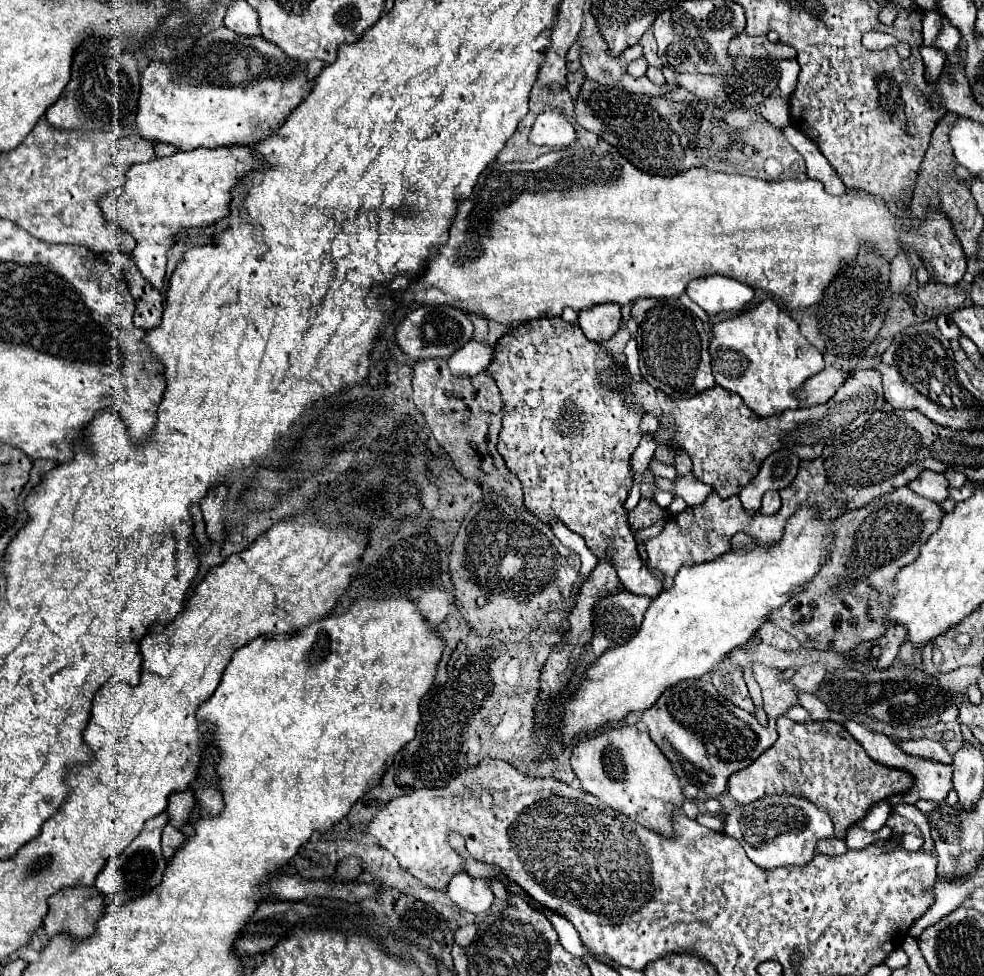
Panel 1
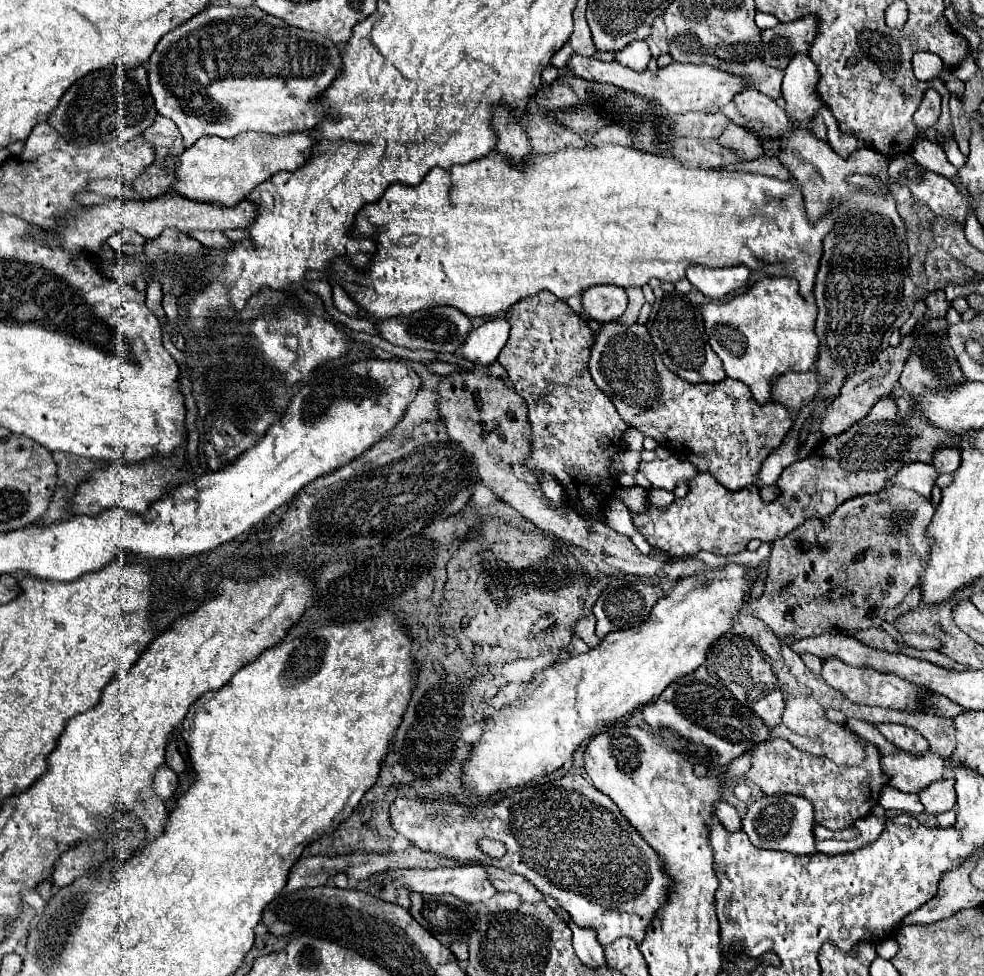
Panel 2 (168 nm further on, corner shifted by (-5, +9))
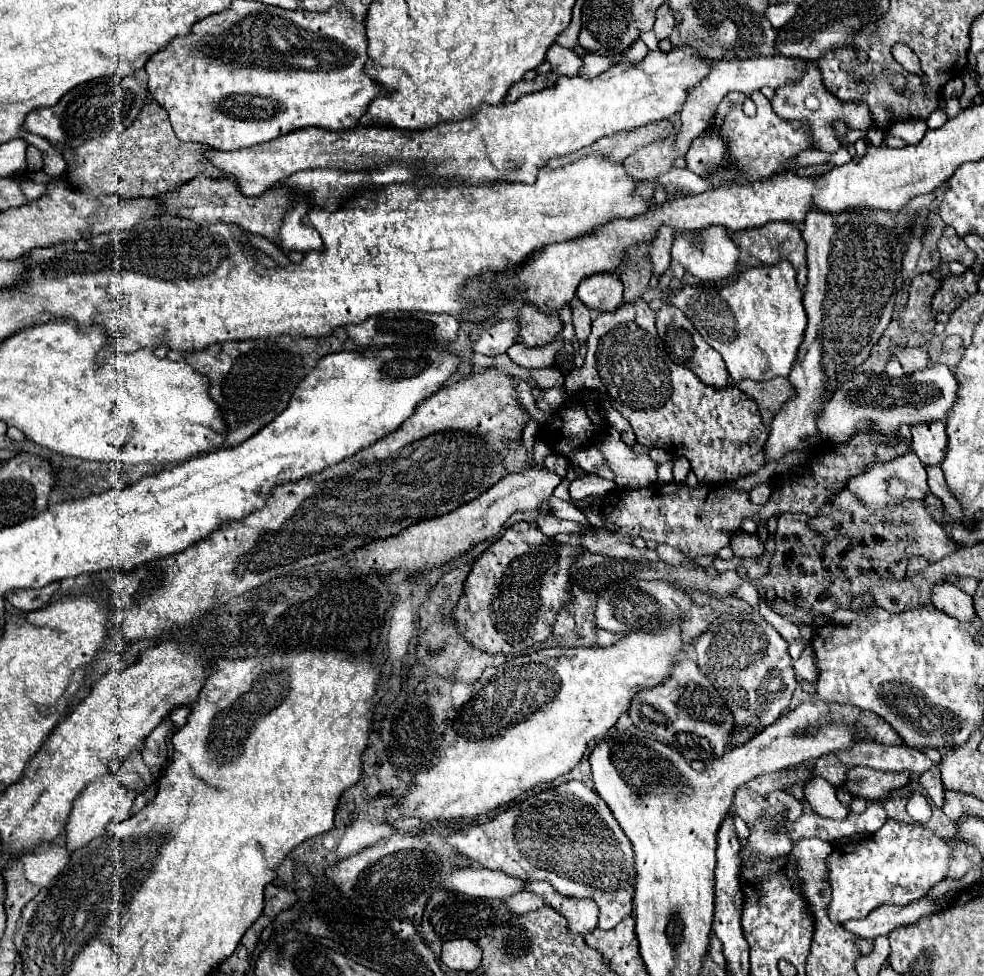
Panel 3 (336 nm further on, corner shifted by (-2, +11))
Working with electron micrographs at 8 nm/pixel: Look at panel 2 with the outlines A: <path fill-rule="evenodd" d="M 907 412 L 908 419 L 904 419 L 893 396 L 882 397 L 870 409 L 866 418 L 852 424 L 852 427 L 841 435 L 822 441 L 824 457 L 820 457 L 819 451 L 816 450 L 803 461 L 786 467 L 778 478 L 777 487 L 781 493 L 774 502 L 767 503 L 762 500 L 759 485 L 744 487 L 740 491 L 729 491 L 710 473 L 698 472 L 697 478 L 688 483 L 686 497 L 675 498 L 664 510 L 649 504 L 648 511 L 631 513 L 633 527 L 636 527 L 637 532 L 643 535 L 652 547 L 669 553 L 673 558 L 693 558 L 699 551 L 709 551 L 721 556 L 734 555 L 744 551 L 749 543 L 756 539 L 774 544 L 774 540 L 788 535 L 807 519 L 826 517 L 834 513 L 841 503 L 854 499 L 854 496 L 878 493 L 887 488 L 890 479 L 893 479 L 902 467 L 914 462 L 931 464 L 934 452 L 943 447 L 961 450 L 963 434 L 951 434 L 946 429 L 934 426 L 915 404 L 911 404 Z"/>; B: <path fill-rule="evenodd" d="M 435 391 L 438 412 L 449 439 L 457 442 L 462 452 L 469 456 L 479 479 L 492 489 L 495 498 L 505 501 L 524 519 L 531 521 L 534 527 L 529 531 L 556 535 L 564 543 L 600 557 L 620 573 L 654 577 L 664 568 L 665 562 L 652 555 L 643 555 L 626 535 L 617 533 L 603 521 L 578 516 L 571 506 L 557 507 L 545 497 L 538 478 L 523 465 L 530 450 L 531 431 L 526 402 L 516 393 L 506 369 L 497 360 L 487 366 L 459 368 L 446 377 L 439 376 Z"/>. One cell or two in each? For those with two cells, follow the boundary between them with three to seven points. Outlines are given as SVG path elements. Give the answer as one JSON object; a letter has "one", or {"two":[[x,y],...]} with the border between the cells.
{"A":"one","B":"one"}

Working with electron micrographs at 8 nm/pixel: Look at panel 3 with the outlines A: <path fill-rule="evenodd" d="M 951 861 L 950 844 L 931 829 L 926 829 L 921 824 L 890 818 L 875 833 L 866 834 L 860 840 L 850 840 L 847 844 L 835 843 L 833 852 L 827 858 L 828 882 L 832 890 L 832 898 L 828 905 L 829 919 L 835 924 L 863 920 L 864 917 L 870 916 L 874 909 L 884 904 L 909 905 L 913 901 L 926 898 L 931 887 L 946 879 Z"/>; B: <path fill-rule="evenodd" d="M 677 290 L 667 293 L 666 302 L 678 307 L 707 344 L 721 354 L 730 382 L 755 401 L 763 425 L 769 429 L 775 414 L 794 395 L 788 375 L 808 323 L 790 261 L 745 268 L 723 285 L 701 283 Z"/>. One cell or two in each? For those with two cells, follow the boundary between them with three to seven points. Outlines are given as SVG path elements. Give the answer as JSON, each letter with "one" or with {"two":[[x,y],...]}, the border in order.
{"A":"one","B":{"two":[[787,377],[774,376],[766,380],[744,379],[734,384]]}}

